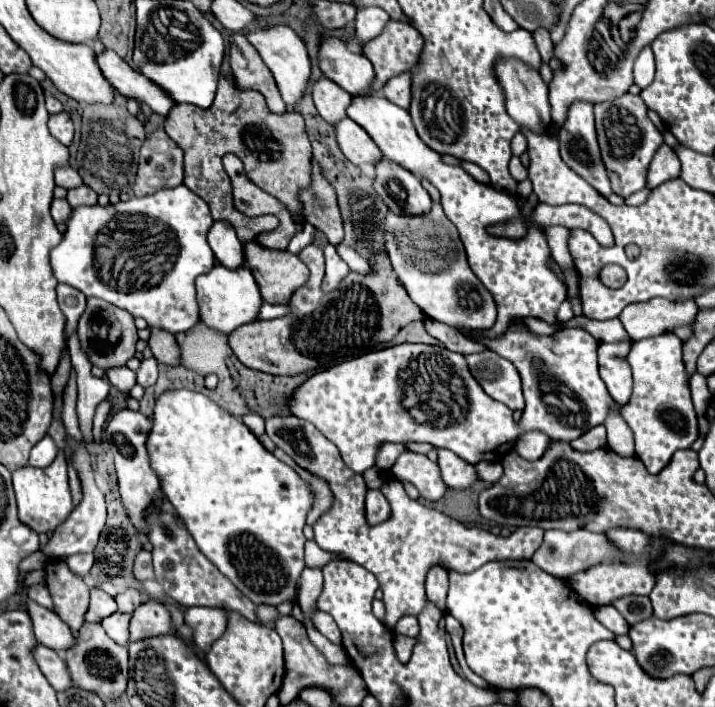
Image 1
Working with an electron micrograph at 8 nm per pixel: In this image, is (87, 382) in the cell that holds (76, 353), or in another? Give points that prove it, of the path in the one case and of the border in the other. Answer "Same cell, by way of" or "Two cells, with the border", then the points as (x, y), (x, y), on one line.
Same cell, by way of (81, 368)

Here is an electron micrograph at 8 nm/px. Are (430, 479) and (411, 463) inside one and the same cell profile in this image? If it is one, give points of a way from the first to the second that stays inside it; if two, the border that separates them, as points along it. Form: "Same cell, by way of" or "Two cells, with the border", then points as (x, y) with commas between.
Same cell, by way of (418, 471)

